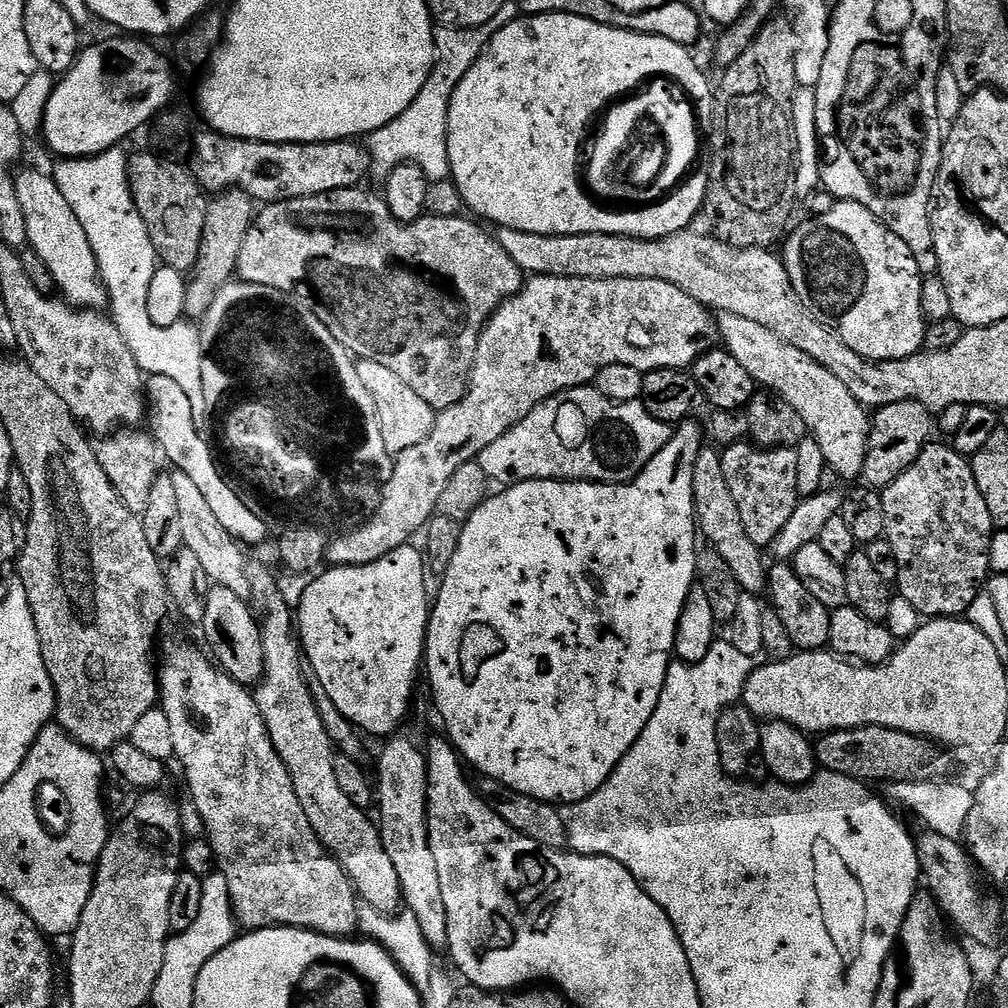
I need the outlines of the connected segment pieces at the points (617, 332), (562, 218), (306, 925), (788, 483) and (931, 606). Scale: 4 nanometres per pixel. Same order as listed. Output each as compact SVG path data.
M528 276L524 285L521 286L520 292L511 296L489 318L488 324L484 327L484 331L481 332L478 350L474 358L474 366L472 367L472 379L468 382L466 395L457 404L443 409L437 415L436 424L430 430L430 434L426 438L422 438L422 442L418 442L418 446L410 446L410 450L402 450L395 453L390 482L386 482L386 486L382 489L380 504L377 506L376 512L355 530L352 530L356 532L348 532L345 536L340 536L337 540L333 539L329 543L326 557L327 563L333 568L362 566L370 562L378 562L378 558L386 558L386 554L398 550L403 544L415 541L415 536L417 539L427 528L429 520L437 515L440 499L442 498L442 490L446 490L446 482L450 482L450 478L454 478L454 474L458 474L458 466L466 466L473 463L480 457L482 450L486 450L486 446L490 446L490 442L498 442L498 438L502 438L502 434L506 434L514 426L518 426L518 422L522 422L522 418L529 416L539 404L546 402L551 396L557 396L559 392L564 392L568 388L583 388L591 385L595 381L596 375L603 368L614 366L615 364L634 366L634 370L642 373L653 372L659 368L683 368L688 370L696 363L698 357L712 351L713 348L717 347L717 344L718 329L713 313L694 298L690 298L690 294L686 294L686 290L678 290L678 286L670 286L670 282L658 282L654 278L587 280L586 278L562 278L561 276Z
M543 12L541 16L524 14L515 20L511 20L506 26L502 26L502 30L498 30L498 34L494 34L494 38L490 38L487 48L476 59L474 66L470 66L466 78L462 78L462 82L458 82L458 86L450 98L450 114L448 115L448 153L450 154L450 170L452 171L450 180L456 184L460 191L463 207L468 212L469 210L472 211L473 213L469 213L473 217L479 218L481 221L489 220L489 222L484 221L489 225L496 224L497 229L526 230L526 234L550 234L551 236L576 234L576 178L590 178L592 162L594 162L598 144L606 134L610 118L616 120L616 116L618 116L618 120L622 120L622 122L610 124L612 134L608 132L604 142L610 142L610 140L616 142L620 128L626 126L626 138L650 138L650 140L626 140L626 142L622 140L620 150L624 150L624 146L626 146L626 150L628 148L658 146L660 140L656 140L656 134L652 134L652 126L656 126L658 122L634 122L638 116L642 116L644 112L650 110L664 124L662 132L684 136L684 148L680 148L680 156L684 156L684 160L680 162L680 182L676 188L672 188L672 184L668 184L666 188L656 188L654 196L644 198L644 216L640 218L633 237L643 240L657 240L675 232L685 231L690 226L691 220L703 209L704 199L708 196L710 159L706 158L706 149L709 147L712 134L712 105L714 103L713 81L708 81L708 76L700 69L699 62L688 52L691 51L685 45L672 42L670 38L647 36L641 32L631 32L625 28L599 24L590 18L582 18L565 12Z
M172 640L164 648L164 657L158 660L158 679L160 682L159 703L164 709L166 718L170 718L170 726L174 737L174 757L184 767L184 778L188 782L188 792L192 795L192 804L204 823L206 838L212 843L216 855L216 867L219 875L226 878L226 890L232 903L232 915L237 925L244 930L258 928L304 928L307 932L321 932L323 936L348 938L358 928L358 900L352 891L352 884L347 874L340 869L340 863L328 855L328 849L320 843L316 831L310 826L306 814L302 810L302 802L298 802L298 794L294 794L294 782L290 782L290 774L278 758L278 750L274 750L274 742L270 742L270 734L266 730L266 722L262 722L262 714L256 705L255 695L245 685L234 682L203 651L199 652L192 644L184 640Z
M741 442L725 447L720 452L722 470L730 485L730 494L742 517L746 535L760 549L767 549L782 534L790 514L801 502L798 490L798 454L795 448L761 448L751 442Z
M929 442L922 450L922 454L918 454L916 461L905 472L898 474L898 478L894 478L894 482L890 482L888 488L883 489L882 495L885 506L884 536L890 542L890 546L894 546L894 558L898 558L898 578L895 587L898 589L899 596L906 598L906 602L910 602L910 606L914 606L914 610L918 610L921 617L960 618L967 613L970 602L974 602L974 598L978 598L978 594L985 591L990 577L990 546L994 529L990 518L990 510L986 507L986 498L982 498L982 490L978 490L978 482L974 482L974 470L969 457L962 455L947 443L944 443L945 445L936 443Z

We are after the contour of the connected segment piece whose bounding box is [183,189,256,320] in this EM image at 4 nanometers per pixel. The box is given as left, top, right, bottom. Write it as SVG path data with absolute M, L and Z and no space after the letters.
M240 189L219 193L208 203L206 226L203 227L202 245L195 266L188 276L184 315L190 320L203 319L214 304L221 287L233 281L246 234L255 220L256 204L251 196Z

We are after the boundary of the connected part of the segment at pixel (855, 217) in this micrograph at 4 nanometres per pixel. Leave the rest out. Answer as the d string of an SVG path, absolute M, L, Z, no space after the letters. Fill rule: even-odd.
M853 200L839 201L834 206L834 210L829 210L827 214L821 216L805 219L805 221L805 224L800 224L797 228L795 225L789 231L782 244L782 249L784 248L782 259L786 266L786 274L790 278L792 289L797 298L807 304L819 319L835 328L840 333L842 342L846 342L846 346L850 346L850 350L854 350L854 354L862 354L862 358L867 360L897 360L898 358L910 358L914 353L921 351L924 348L924 335L928 329L929 321L926 319L922 308L924 276L910 250L910 246L906 246L906 242L902 242L902 238L898 238L898 234L891 232L879 218L870 214L870 210L866 210L866 206L862 206Z

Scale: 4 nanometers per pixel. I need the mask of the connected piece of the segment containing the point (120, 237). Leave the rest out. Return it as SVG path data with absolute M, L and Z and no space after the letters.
M117 146L109 152L97 156L82 156L79 160L61 159L54 171L54 179L58 190L70 202L70 210L78 214L78 222L82 222L82 230L86 230L86 238L90 238L90 246L94 250L94 258L98 262L100 277L104 279L104 289L108 291L110 319L117 330L126 338L126 346L130 346L130 354L148 376L162 375L169 377L183 389L190 398L194 412L194 423L205 438L211 437L213 413L208 407L206 390L202 390L202 338L199 327L192 322L181 322L175 328L154 326L150 318L147 299L150 298L150 282L154 282L154 274L158 267L158 253L154 242L150 242L150 234L146 230L146 222L138 210L135 198L132 197L132 181L130 179L130 156L124 153L123 147Z

